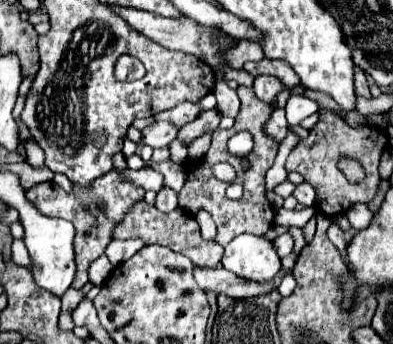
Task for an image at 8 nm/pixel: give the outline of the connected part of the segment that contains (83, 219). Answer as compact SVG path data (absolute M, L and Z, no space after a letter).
M112 169L110 173L94 179L94 183L90 187L72 185L72 193L66 193L54 181L44 181L44 183L38 183L32 189L28 189L26 195L28 195L30 201L34 201L34 205L42 213L56 213L56 217L62 217L62 219L68 219L68 221L74 223L74 227L76 227L74 251L76 251L76 267L78 267L78 275L74 279L74 287L82 289L90 281L88 279L90 263L94 259L98 259L100 255L104 255L104 249L112 241L114 227L124 219L124 215L138 201L144 199L144 189L140 189L140 187L136 187L132 183L122 181L118 171Z

